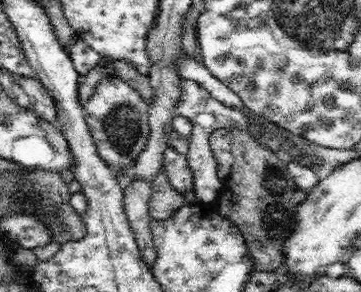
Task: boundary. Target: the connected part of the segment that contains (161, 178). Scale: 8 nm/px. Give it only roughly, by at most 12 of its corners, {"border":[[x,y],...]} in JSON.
{"border":[[163,169],[151,185],[151,219],[173,217],[185,204]]}

